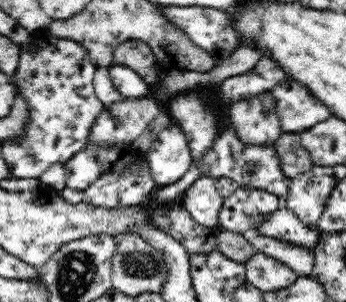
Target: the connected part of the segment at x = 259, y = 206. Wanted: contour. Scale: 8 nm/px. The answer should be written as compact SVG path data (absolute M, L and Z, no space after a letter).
M238 187L234 193L223 199L219 215L219 228L244 235L250 234L261 219L279 210L277 195L263 189Z

